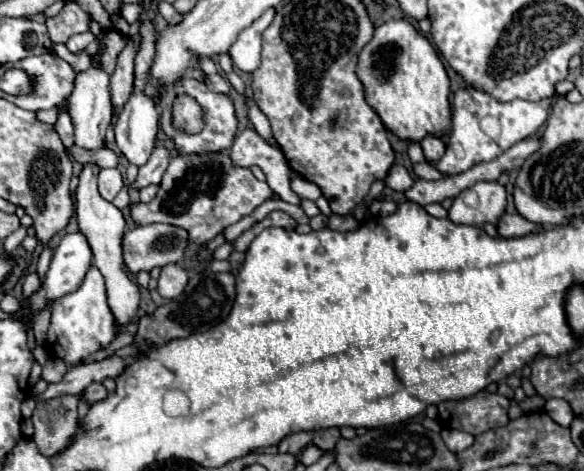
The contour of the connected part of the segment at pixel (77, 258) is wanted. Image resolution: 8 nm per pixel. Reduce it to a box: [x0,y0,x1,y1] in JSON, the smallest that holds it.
[29,232,91,318]

